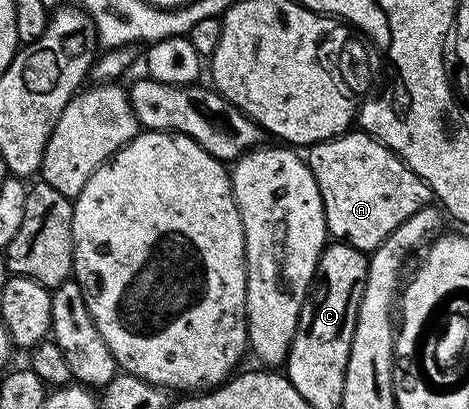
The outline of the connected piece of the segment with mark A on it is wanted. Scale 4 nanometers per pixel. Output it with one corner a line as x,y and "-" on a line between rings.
348,131
327,141
318,141
306,150
305,160
321,191
328,234
336,242
360,249
364,255
378,248
399,224
405,223
410,216
428,204
429,190
426,182
403,162
402,157
368,133

